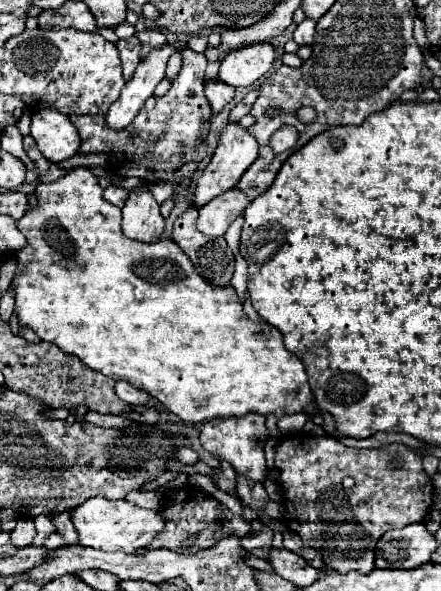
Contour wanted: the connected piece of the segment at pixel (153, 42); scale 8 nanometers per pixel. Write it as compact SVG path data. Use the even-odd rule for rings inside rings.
M147 28L147 30L143 30L143 32L135 32L135 36L139 38L139 42L141 42L141 58L145 58L151 50L155 50L155 48L159 48L159 46L163 46L167 40L165 40L165 34L163 32L159 32L159 30L151 30L151 28Z

